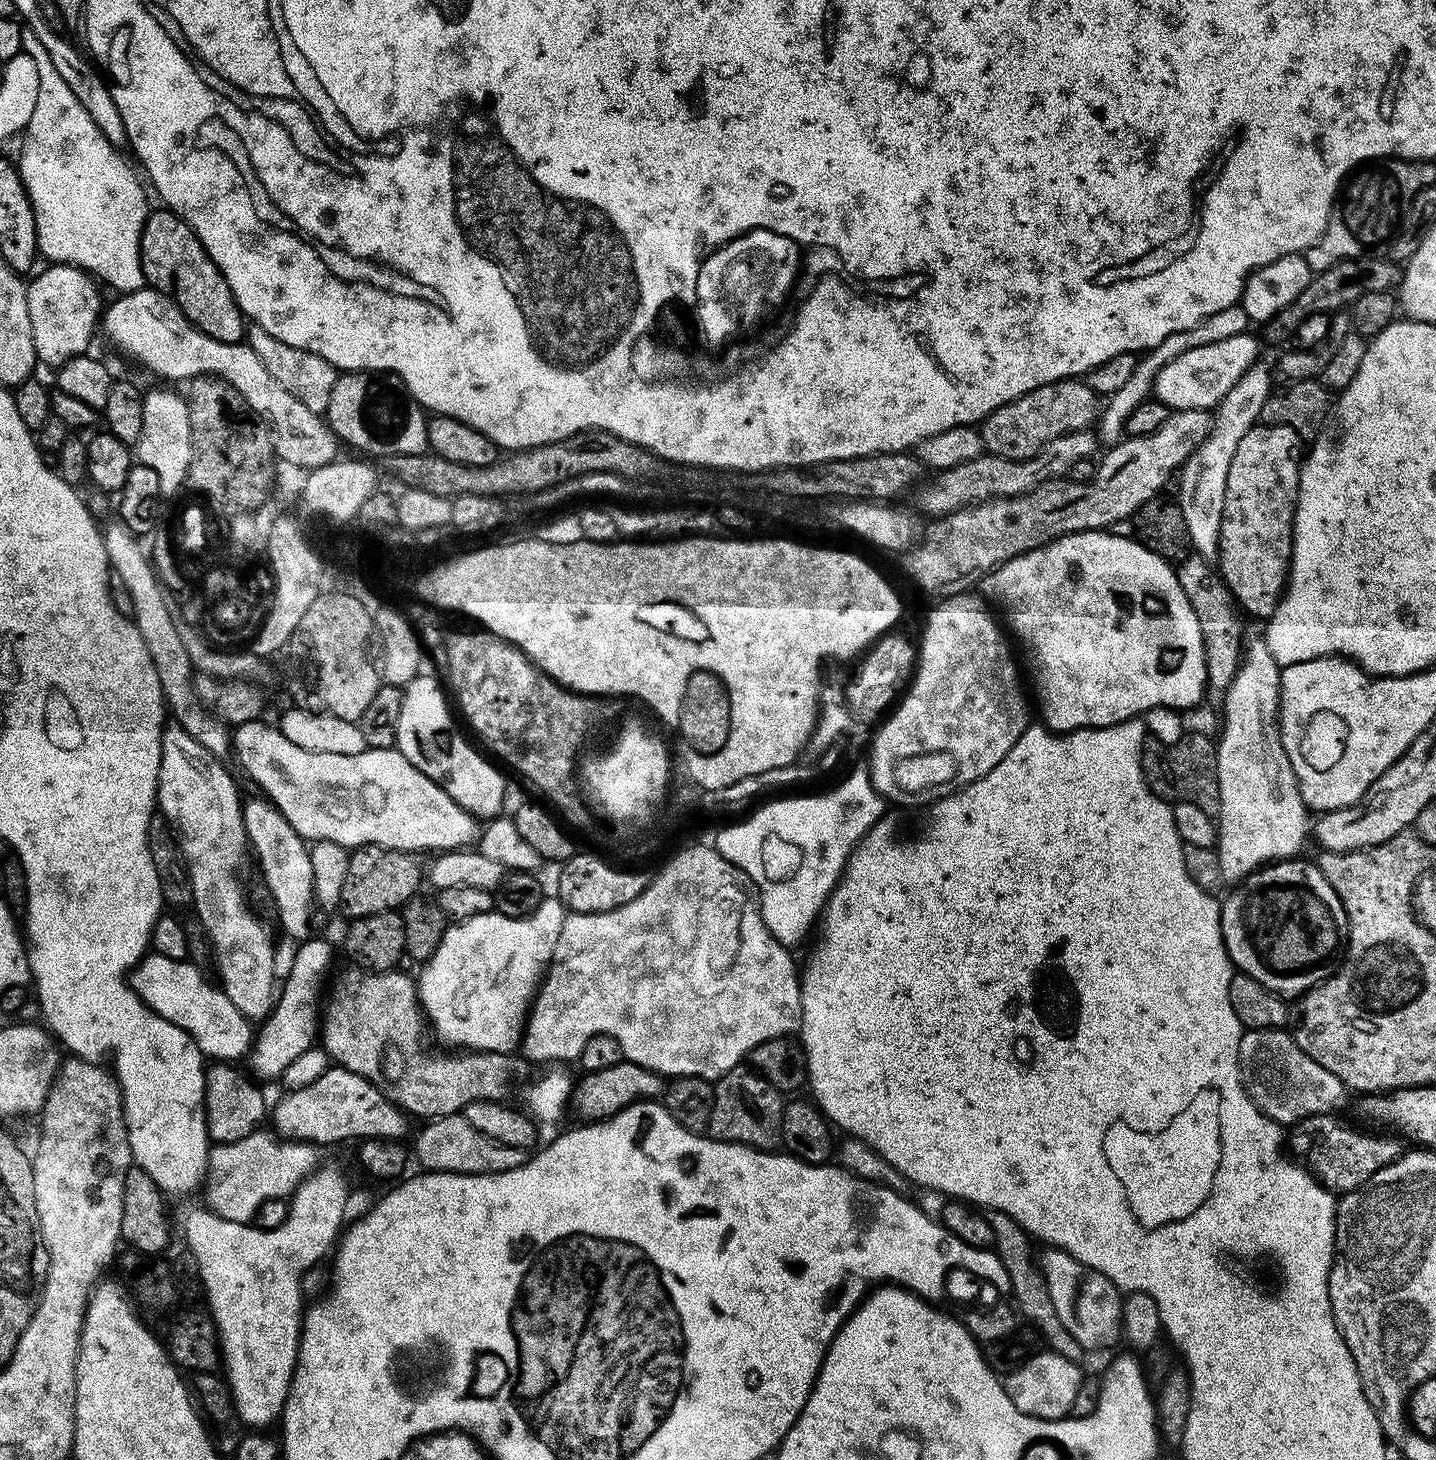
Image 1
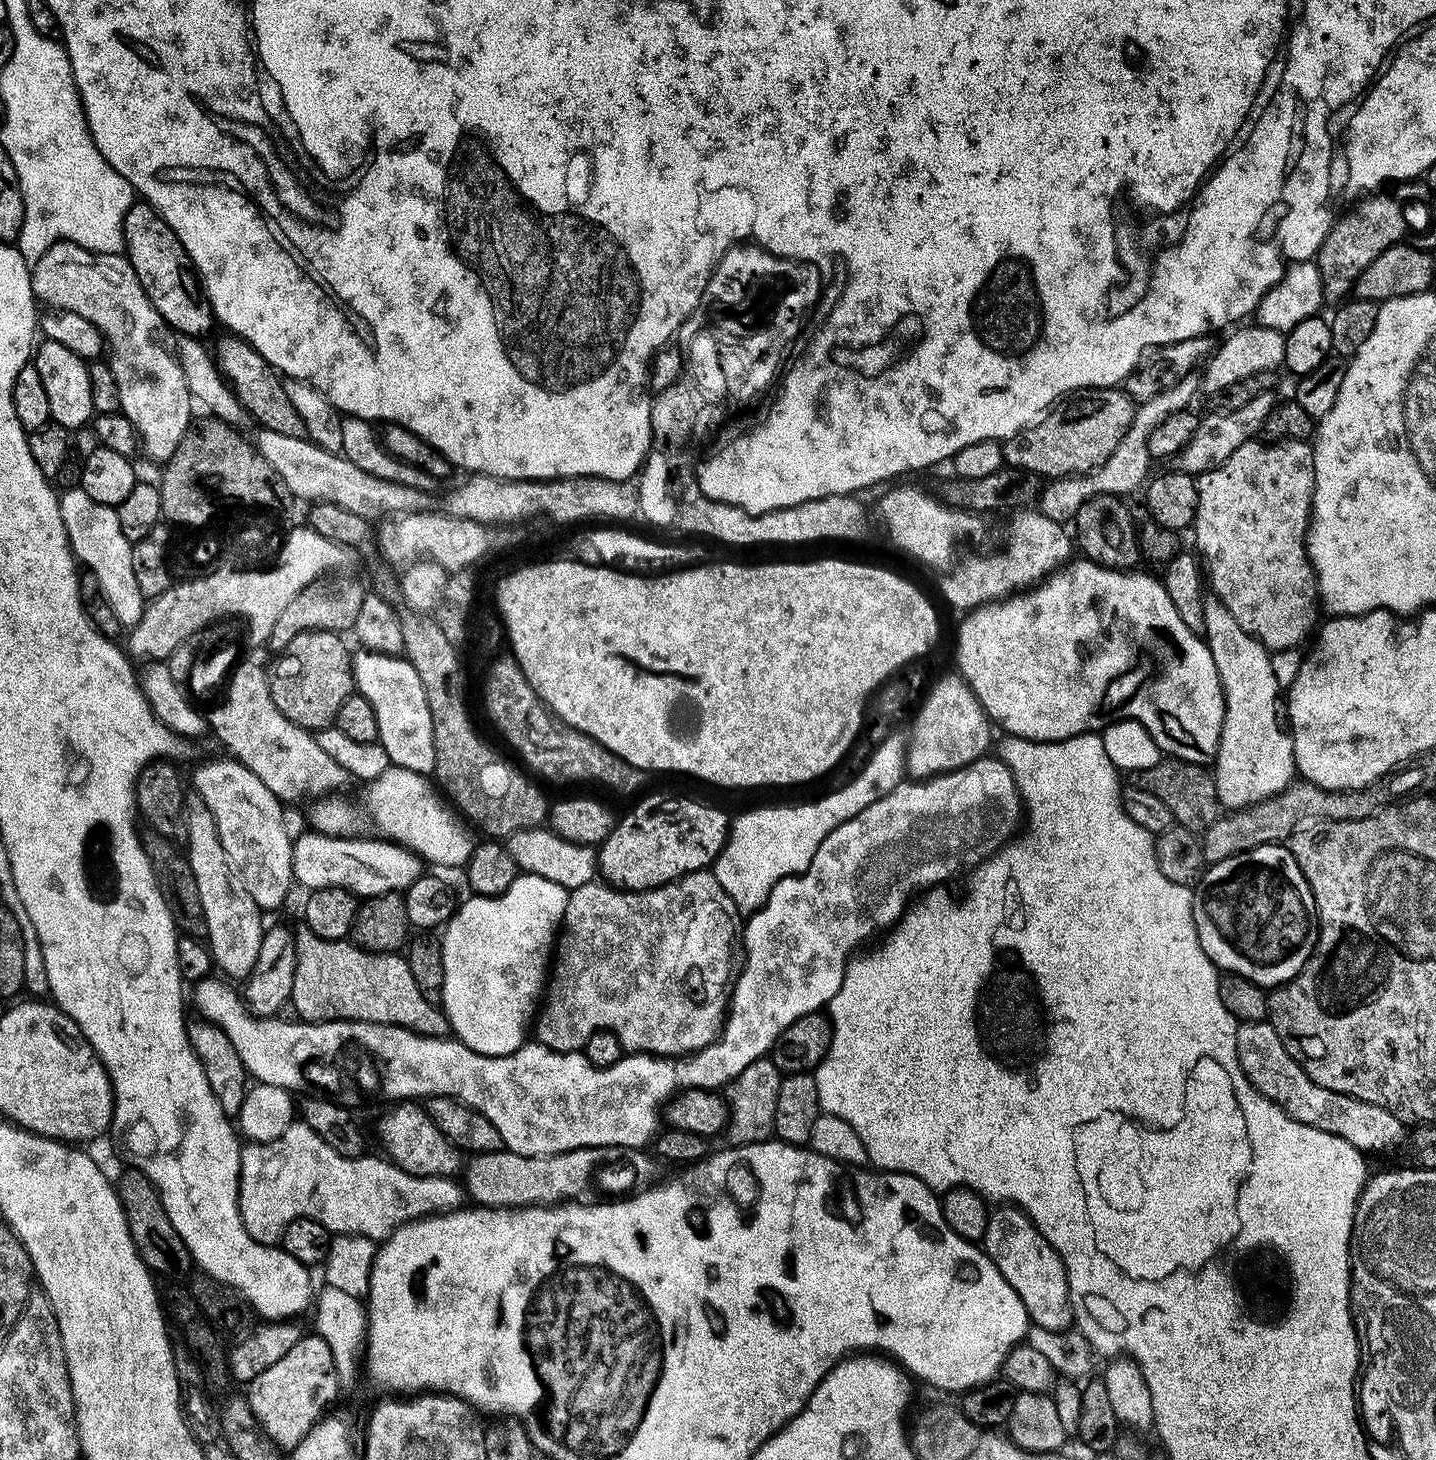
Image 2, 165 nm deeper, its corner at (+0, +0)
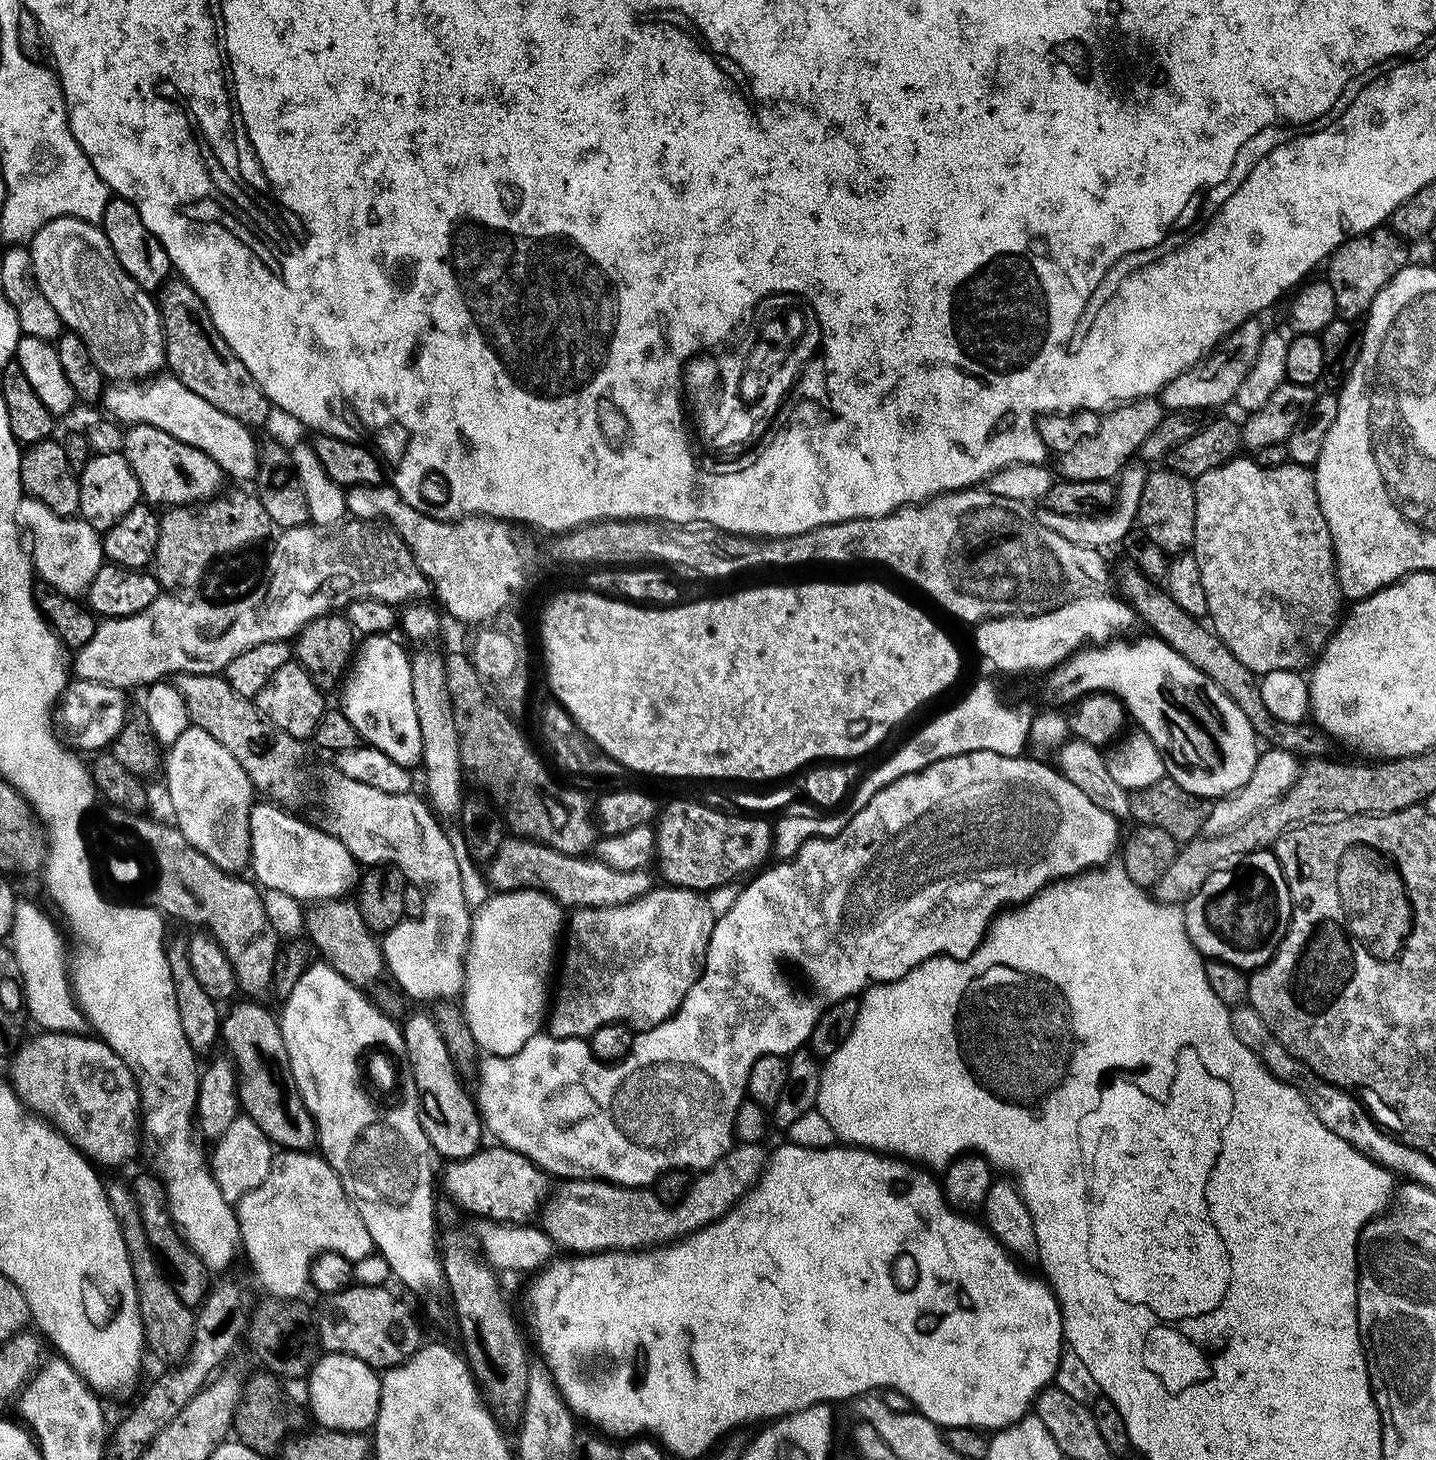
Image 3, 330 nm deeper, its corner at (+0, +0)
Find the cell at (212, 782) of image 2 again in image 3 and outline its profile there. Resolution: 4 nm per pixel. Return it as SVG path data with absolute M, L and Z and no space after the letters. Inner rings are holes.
M190 726L167 749L163 774L168 779L168 800L176 815L174 824L182 835L224 872L243 873L252 855L248 813L254 803L254 789L246 770L234 762L234 754L218 738L210 738L206 730Z

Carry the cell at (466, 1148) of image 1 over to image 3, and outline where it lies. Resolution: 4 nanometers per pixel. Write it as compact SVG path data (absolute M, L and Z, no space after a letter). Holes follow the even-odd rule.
M737 1143L713 1168L699 1173L688 1193L672 1205L663 1204L651 1187L627 1188L595 1178L565 1179L561 1183L564 1185L544 1201L538 1213L539 1227L552 1239L553 1245L561 1244L572 1254L630 1252L675 1241L720 1220L756 1187L768 1162L769 1153L764 1148L763 1143Z

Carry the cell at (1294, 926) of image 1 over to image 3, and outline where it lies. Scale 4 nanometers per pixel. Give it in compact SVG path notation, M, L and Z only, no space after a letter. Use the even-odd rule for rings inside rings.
M1272 846L1248 848L1227 866L1207 876L1184 900L1184 921L1201 956L1225 960L1227 964L1245 970L1255 970L1268 963L1279 944L1290 939L1290 933L1296 926L1292 884L1288 881L1279 852Z

